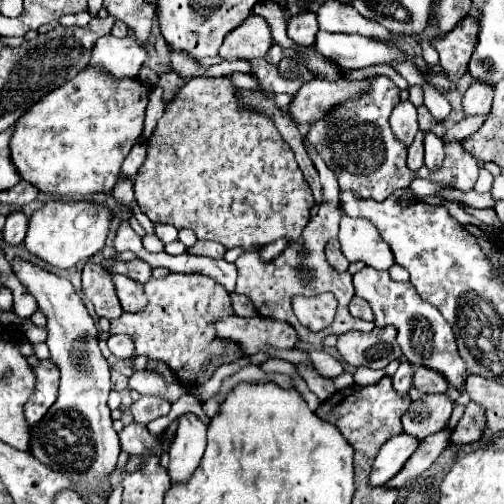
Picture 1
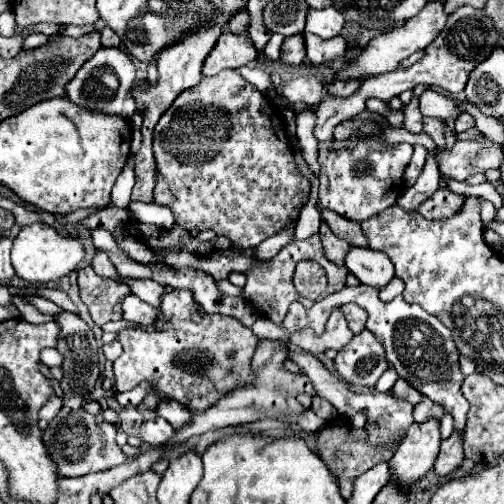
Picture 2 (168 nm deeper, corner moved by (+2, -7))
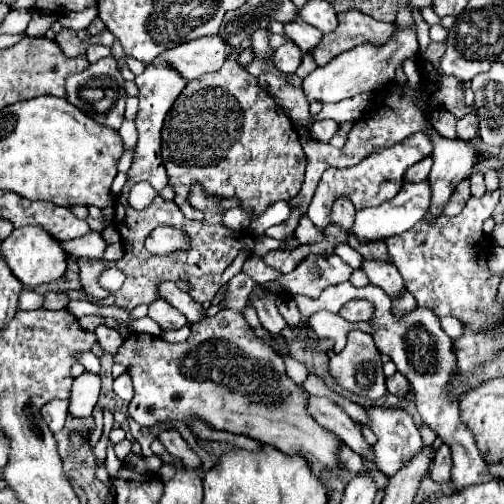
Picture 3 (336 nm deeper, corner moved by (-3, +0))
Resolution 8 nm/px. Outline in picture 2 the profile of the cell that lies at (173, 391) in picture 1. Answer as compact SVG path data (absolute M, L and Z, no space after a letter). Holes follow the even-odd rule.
M176 402L160 404L160 408L156 408L156 414L162 416L164 420L168 420L174 430L180 430L182 426L186 426L192 420L192 414L188 412L188 408L184 408L182 404L176 404Z

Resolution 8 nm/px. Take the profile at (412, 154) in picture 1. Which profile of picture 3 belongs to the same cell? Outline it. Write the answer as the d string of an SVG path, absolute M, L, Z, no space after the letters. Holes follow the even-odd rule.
M425 157L421 159L417 165L411 165L407 171L405 171L405 181L411 181L411 183L419 183L423 179L427 179L429 175L429 169L431 169L431 157Z

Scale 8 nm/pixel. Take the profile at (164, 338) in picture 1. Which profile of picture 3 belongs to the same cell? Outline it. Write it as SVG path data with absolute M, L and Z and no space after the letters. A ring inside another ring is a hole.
M223 309L215 317L205 317L193 323L191 335L183 343L167 343L165 339L147 333L131 333L117 351L115 363L123 363L133 379L135 397L129 403L129 415L143 427L153 427L155 423L169 419L187 423L195 415L205 419L213 429L247 435L255 441L275 445L283 453L303 455L317 475L321 475L323 469L339 467L335 453L341 439L313 421L305 409L307 395L285 375L283 359L257 339L245 317L235 311Z

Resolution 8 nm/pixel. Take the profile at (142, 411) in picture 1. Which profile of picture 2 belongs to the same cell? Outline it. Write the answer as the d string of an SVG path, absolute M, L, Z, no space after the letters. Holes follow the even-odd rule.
M156 418L156 420L144 422L144 424L140 426L140 438L142 438L144 442L148 442L150 446L162 448L162 446L172 444L174 428L172 428L164 418Z

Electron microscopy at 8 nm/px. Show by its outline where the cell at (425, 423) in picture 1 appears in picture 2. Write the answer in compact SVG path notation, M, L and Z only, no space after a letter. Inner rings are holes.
M428 420L424 424L412 424L404 442L396 448L390 464L392 480L408 492L412 484L422 480L434 466L440 446L440 422Z

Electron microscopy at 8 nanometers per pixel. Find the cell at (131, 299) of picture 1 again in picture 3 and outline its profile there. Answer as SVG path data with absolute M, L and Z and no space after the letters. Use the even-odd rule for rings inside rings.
M157 299L149 305L149 317L163 329L179 329L187 323L187 319L163 299Z

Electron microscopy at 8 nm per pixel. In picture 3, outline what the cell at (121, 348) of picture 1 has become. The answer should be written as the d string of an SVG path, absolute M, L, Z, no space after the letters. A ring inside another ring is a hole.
M99 325L99 327L95 329L95 333L97 333L97 341L99 341L99 345L103 347L103 351L115 355L117 349L121 347L121 343L123 343L121 333L119 333L117 329L109 329L109 327L105 327L105 325Z

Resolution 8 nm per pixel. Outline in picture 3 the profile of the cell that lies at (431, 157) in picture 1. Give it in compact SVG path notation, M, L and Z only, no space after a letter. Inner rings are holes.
M427 179L421 181L421 183L403 183L401 191L391 201L387 201L385 205L375 207L375 209L357 211L351 231L361 241L375 241L375 239L387 239L387 237L393 237L393 235L401 235L407 229L411 229L419 219L423 219L423 215L429 209L429 197L431 197L431 189L429 189Z

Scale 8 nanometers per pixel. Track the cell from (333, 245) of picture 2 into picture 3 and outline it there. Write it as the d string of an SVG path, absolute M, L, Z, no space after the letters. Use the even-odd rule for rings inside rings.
M337 199L333 209L331 209L331 223L341 225L341 229L351 229L353 215L355 215L355 207L351 205L351 201L349 199Z

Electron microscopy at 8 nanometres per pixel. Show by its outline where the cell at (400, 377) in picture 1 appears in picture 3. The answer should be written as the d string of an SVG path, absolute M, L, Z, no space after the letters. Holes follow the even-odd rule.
M365 407L367 417L369 417L369 427L377 435L377 443L373 445L373 455L375 455L375 465L379 471L383 471L387 477L395 475L395 471L407 463L417 451L421 451L423 441L421 435L413 423L413 417L403 409L403 407Z

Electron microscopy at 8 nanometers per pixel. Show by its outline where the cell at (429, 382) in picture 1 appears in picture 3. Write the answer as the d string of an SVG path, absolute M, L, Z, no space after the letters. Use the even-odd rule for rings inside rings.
M395 373L393 377L389 377L389 379L387 379L387 391L403 399L403 397L407 397L407 395L409 395L411 385L409 385L409 381L407 381L401 373Z

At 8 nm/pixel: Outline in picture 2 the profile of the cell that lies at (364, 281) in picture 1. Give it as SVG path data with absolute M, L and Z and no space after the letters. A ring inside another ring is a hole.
M364 284L354 286L354 288L346 286L340 292L334 292L323 300L314 302L314 306L308 312L304 310L304 306L300 302L293 302L292 308L288 310L282 324L272 324L272 320L268 320L268 318L256 320L252 326L252 332L256 332L258 338L272 338L272 340L280 338L284 342L288 342L290 334L294 334L296 330L302 330L306 326L310 326L316 334L322 334L326 320L334 308L338 308L340 304L348 304L348 302L354 302L368 312L366 330L370 330L376 336L376 340L384 346L386 360L394 366L398 376L404 378L410 386L414 386L422 396L428 396L434 404L442 406L444 412L452 414L454 430L458 434L464 434L468 402L464 400L464 396L460 392L460 384L464 378L462 378L462 372L458 366L458 350L454 346L450 330L436 316L428 314L418 304L408 304L402 296L394 298L392 302L382 302L378 298L376 288L368 288Z

